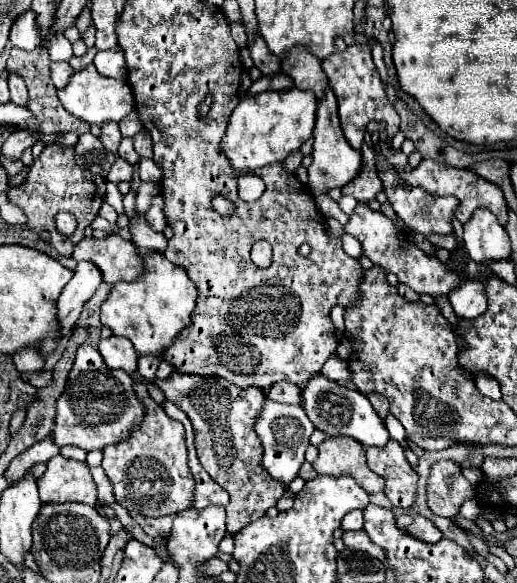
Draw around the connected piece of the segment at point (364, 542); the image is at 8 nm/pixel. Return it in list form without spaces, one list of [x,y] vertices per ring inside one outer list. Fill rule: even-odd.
[[[365,530],[345,532],[345,534],[343,534],[343,542],[345,542],[345,546],[355,548],[355,550],[361,550],[361,552],[367,552],[367,554],[371,554],[371,556],[379,558],[381,562],[385,562],[385,560],[387,560],[385,550],[383,550],[383,548],[379,548],[379,546],[375,546],[375,544],[371,542],[371,538],[367,538],[367,532],[365,532]]]

